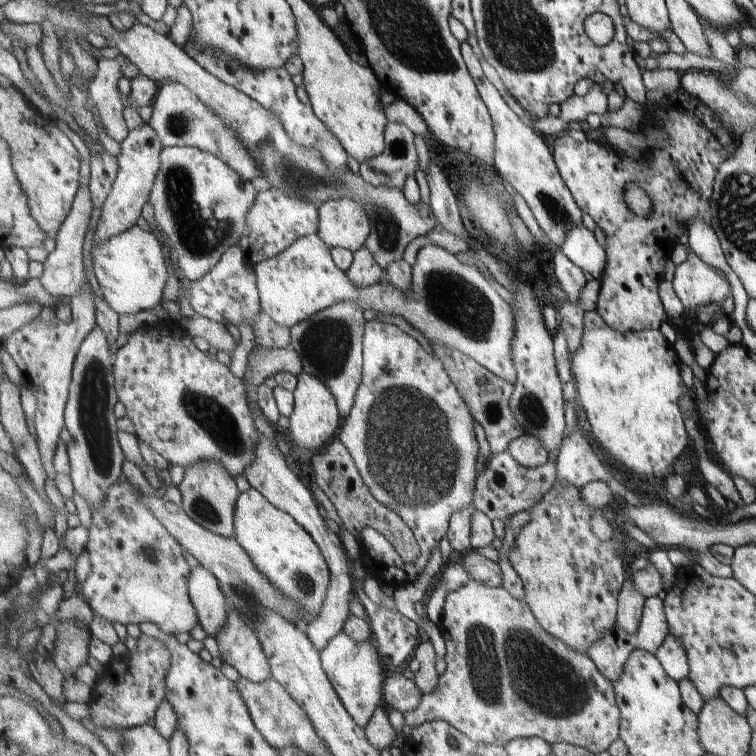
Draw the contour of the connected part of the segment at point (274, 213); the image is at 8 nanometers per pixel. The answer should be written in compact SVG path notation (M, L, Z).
M269 188L265 192L259 192L256 203L247 215L244 235L239 244L248 264L254 268L260 262L287 250L302 236L318 234L319 214L319 206L312 201L289 197L277 189Z

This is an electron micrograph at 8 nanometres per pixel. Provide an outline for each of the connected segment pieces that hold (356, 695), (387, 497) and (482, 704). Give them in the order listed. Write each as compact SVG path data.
M344 630L334 636L320 652L322 667L328 673L333 688L336 689L349 714L364 729L375 714L377 707L383 705L384 680L387 668L382 662L378 647L374 640L358 643Z
M367 321L364 330L364 369L361 386L337 438L349 449L374 497L396 512L414 532L421 554L416 563L405 563L400 552L381 532L365 527L358 539L366 570L392 588L417 580L427 568L433 550L445 538L452 516L474 504L479 474L479 440L475 436L472 410L443 370L441 360L429 354L413 336L389 322Z
M473 580L465 586L449 592L445 597L439 624L446 640L445 661L447 667L445 672L439 676L435 690L424 693L420 705L415 710L410 710L403 715L405 722L411 727L418 727L423 723L433 721L445 721L478 743L505 746L507 742L519 737L541 737L553 745L555 743L569 743L578 747L585 747L596 754L609 750L609 746L617 738L620 738L620 706L616 699L616 688L613 682L600 671L600 668L597 668L597 665L591 660L590 656L587 656L587 653L574 650L564 640L554 637L549 631L546 631L541 626L540 620L537 620L537 617L533 614L529 604L525 600L519 600L516 596L513 596L505 587L492 587Z

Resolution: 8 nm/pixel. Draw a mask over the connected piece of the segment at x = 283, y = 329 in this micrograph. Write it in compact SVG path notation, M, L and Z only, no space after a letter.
M265 311L261 312L259 319L256 320L256 323L253 326L253 333L255 336L254 348L251 350L255 350L257 347L265 347L268 349L289 349L292 346L292 329L288 326L280 325L275 319L272 319L269 314Z

